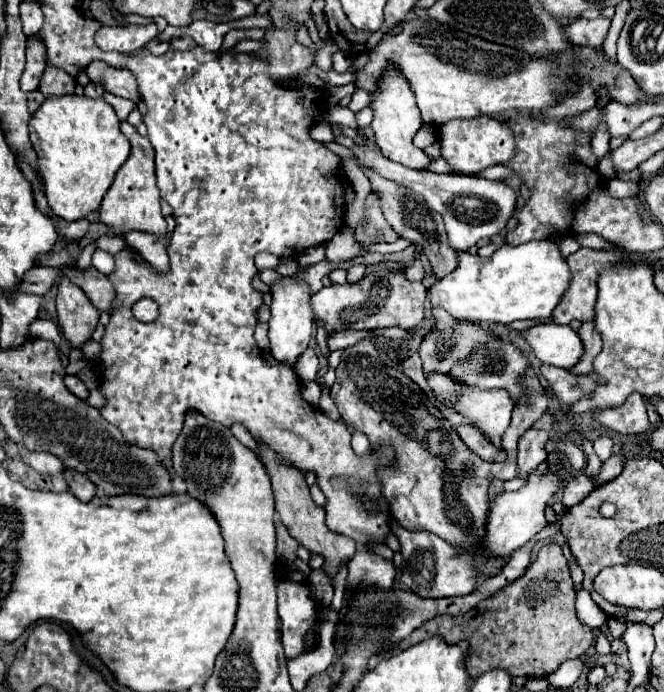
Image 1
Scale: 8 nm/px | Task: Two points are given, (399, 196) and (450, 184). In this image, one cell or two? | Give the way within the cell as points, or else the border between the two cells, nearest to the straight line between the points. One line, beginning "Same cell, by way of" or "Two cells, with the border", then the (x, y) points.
Two cells, with the border (382, 175), (382, 177), (391, 179), (398, 183), (398, 185), (408, 187), (408, 189), (412, 189), (417, 194), (422, 195), (429, 208), (442, 215)

